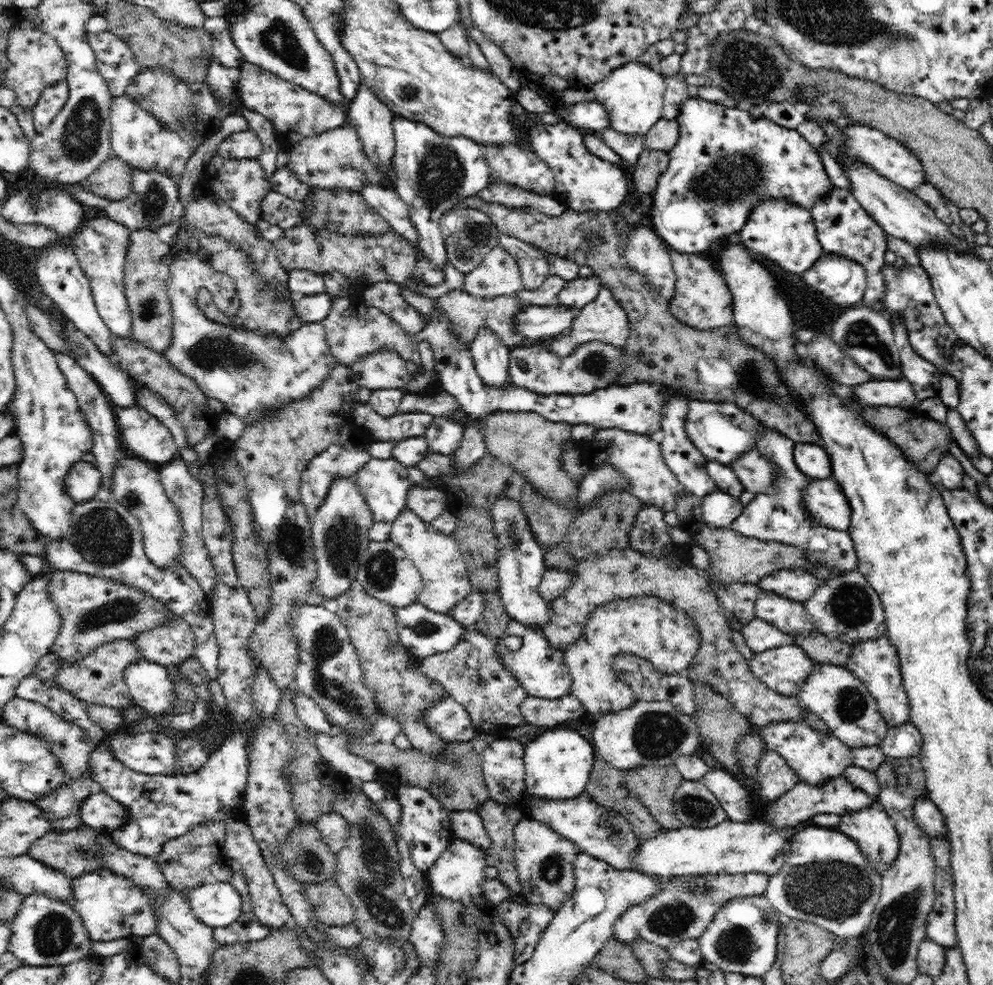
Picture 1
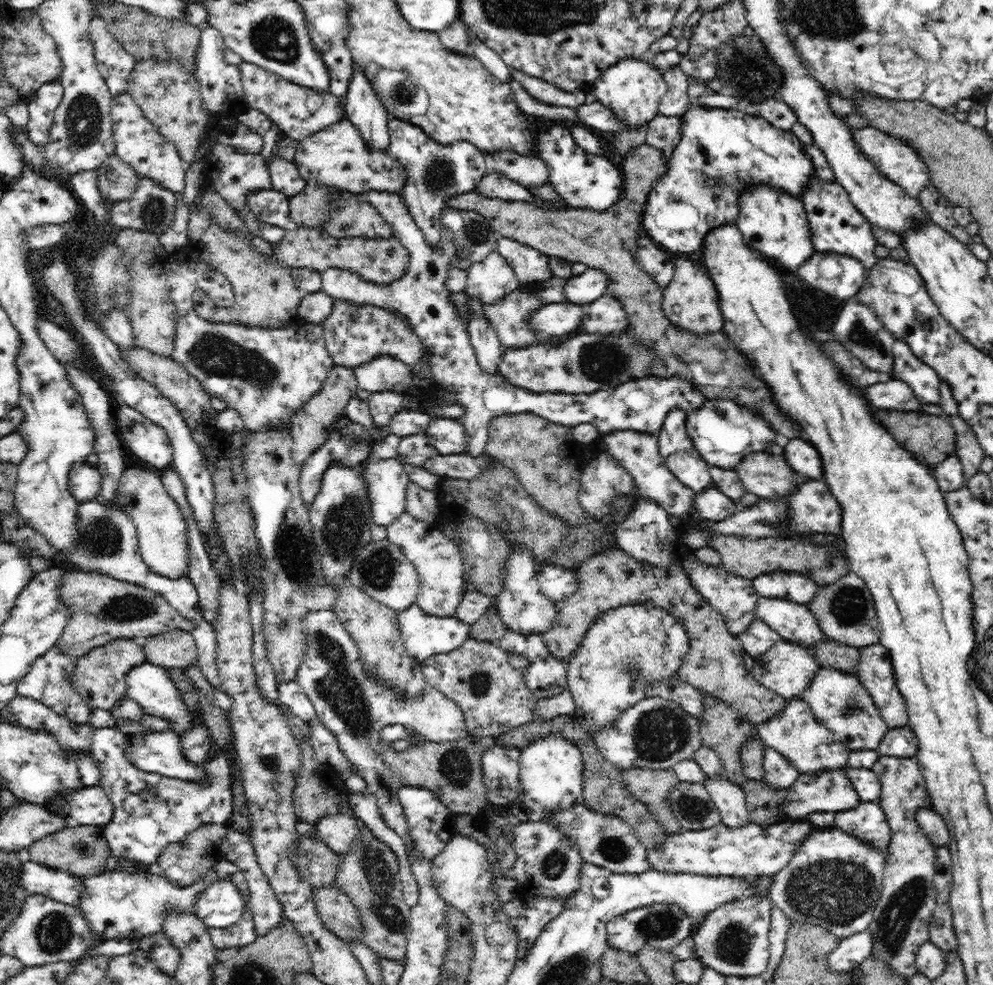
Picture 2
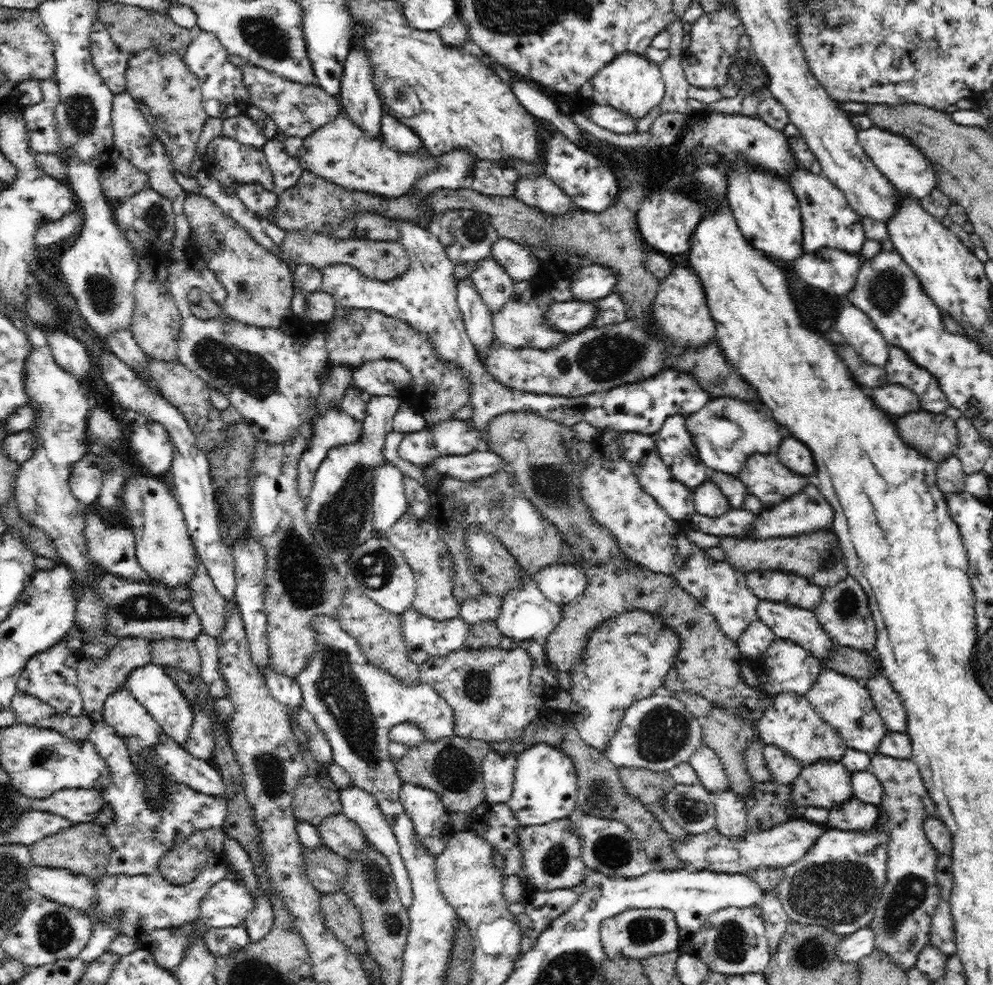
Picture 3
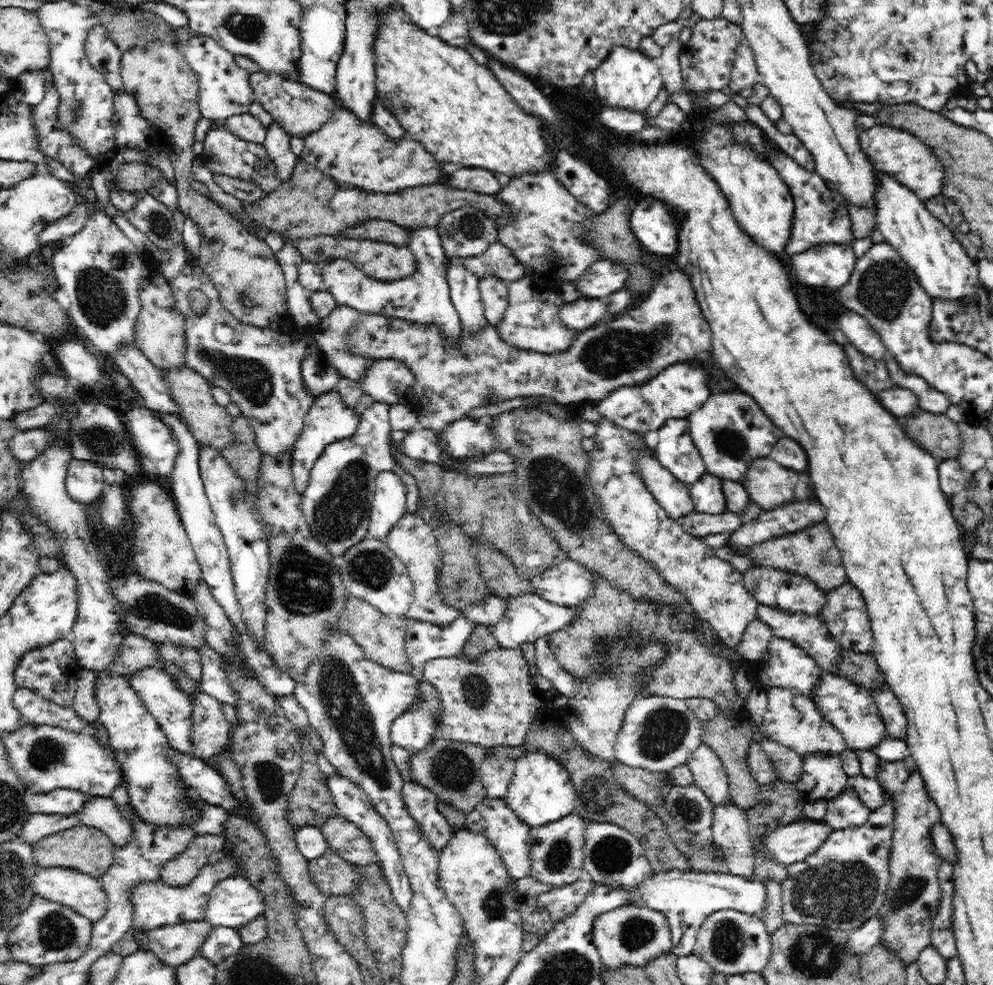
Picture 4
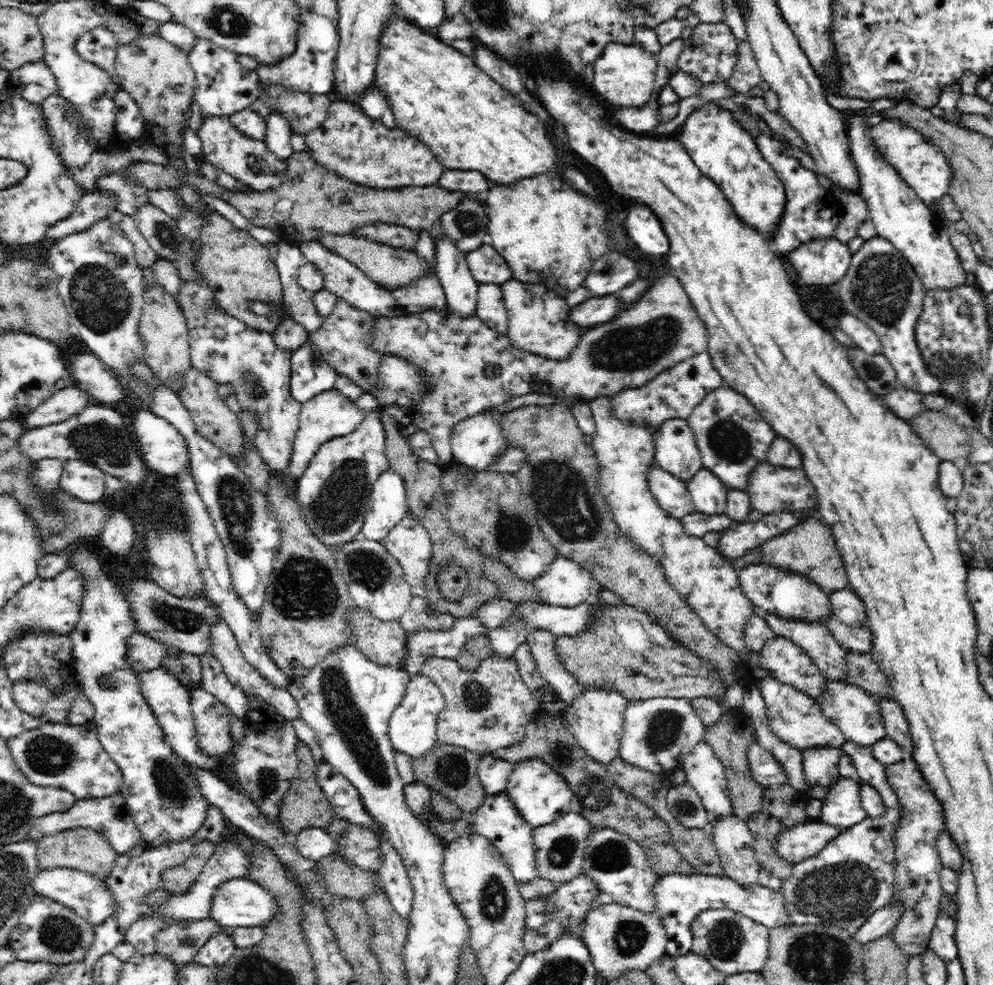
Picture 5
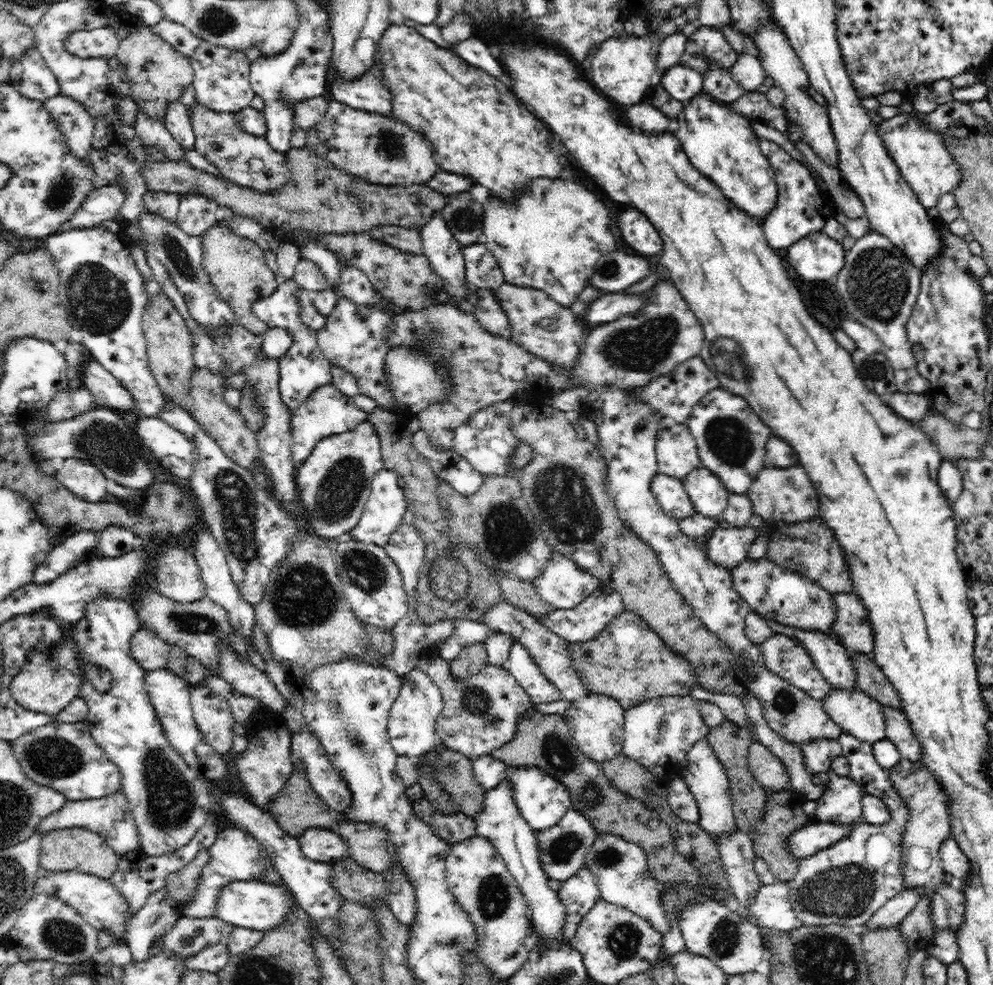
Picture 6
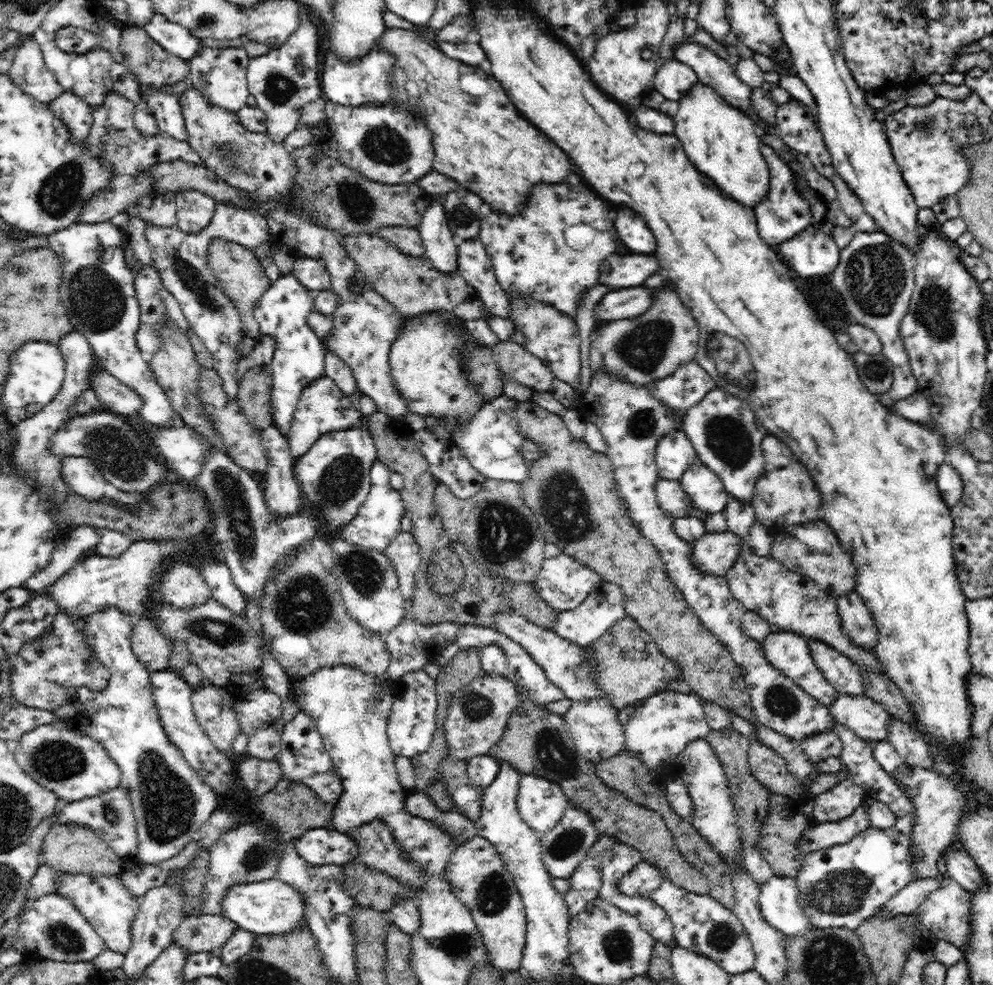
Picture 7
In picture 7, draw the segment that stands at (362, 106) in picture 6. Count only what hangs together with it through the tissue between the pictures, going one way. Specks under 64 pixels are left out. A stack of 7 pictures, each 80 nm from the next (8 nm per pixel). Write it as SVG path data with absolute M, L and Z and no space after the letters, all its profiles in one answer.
M326 40L326 50L324 50L323 54L323 60L321 62L321 87L322 87L322 92L324 94L324 97L328 101L336 102L341 105L346 105L346 106L386 106L390 100L392 100L392 88L390 86L390 74L391 74L391 66L394 65L394 58L391 58L390 54L387 54L386 51L381 50L379 48L379 43L376 43L373 46L373 50L369 51L368 56L366 58L362 58L362 60L358 60L358 62L341 62L341 60L338 60L338 58L335 58L335 54L331 52L330 48L327 48L327 40Z

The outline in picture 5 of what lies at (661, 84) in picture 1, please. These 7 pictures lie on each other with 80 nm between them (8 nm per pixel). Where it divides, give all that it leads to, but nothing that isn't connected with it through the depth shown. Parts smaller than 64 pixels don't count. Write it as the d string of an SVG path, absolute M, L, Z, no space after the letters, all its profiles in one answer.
M610 43L604 54L594 63L594 80L589 88L610 108L642 107L652 103L657 56L639 44L626 46L622 43Z

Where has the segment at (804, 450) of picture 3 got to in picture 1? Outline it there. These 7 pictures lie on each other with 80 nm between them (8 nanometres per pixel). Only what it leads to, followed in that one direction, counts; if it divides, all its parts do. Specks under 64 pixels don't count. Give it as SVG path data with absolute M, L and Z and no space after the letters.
M795 443L793 457L797 467L812 479L832 477L832 465L826 450L820 444Z

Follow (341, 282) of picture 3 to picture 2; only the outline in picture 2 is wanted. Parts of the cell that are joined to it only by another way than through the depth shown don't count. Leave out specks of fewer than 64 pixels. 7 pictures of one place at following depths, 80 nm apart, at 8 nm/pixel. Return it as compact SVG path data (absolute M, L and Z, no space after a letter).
M368 190L362 196L390 224L395 238L408 250L408 271L400 280L390 285L380 285L367 282L350 270L330 268L319 272L321 290L335 301L345 300L362 306L377 306L389 312L395 310L399 316L407 318L413 332L430 353L428 361L434 382L439 383L443 390L450 391L456 402L465 408L465 413L458 420L466 431L466 455L475 457L485 452L486 443L489 441L490 421L502 415L534 413L562 426L575 427L590 423L600 434L634 431L652 435L662 428L671 409L681 408L689 412L692 408L700 408L707 400L692 384L678 377L663 379L646 376L590 394L564 395L535 393L506 382L500 375L486 373L478 363L466 323L462 321L458 307L452 303L452 292L447 288L450 260L444 256L441 248L435 250L427 244L422 230L415 224L400 195Z

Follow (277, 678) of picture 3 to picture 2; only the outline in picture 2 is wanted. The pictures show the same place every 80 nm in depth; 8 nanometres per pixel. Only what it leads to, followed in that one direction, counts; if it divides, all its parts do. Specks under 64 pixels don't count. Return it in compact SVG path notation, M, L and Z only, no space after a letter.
M296 681L278 682L278 701L279 704L284 704L284 707L288 707L294 716L305 723L318 720L314 704Z

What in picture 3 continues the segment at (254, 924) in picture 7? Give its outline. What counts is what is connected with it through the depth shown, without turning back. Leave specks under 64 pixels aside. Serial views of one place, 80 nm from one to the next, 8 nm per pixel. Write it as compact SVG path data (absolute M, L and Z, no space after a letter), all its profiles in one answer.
M219 880L200 902L199 922L212 928L243 924L254 910L254 895L244 881Z

